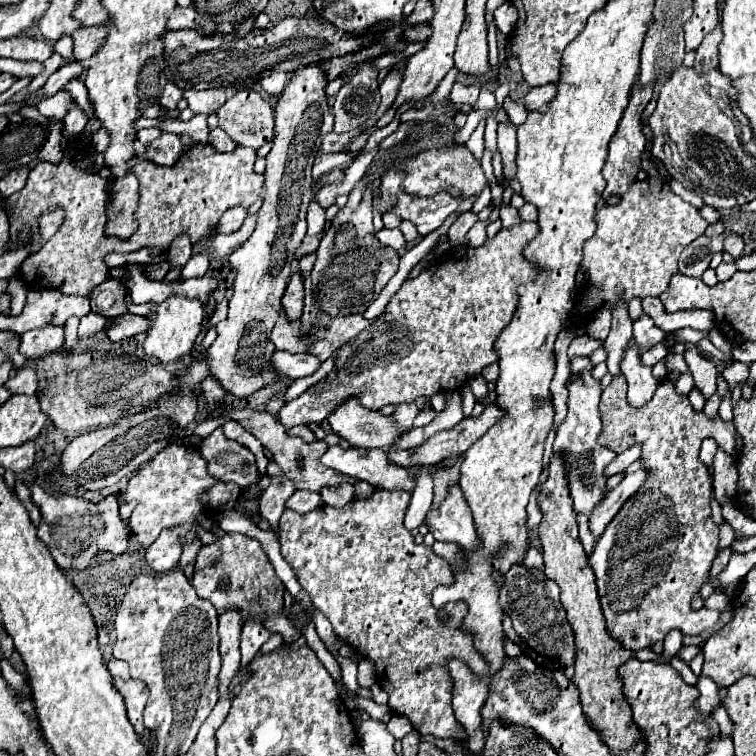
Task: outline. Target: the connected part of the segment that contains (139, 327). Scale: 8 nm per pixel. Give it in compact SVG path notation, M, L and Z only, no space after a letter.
M124 314L114 324L106 324L104 332L106 332L106 336L112 342L118 342L122 338L130 338L130 336L136 336L140 332L146 332L148 330L148 324L150 324L148 318L134 316L134 314Z

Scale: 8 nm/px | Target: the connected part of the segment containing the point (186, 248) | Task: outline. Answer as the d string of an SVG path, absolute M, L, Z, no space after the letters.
M180 234L180 238L176 238L176 242L172 242L172 246L168 248L168 260L170 266L184 266L184 262L192 256L192 244L188 240L186 234Z

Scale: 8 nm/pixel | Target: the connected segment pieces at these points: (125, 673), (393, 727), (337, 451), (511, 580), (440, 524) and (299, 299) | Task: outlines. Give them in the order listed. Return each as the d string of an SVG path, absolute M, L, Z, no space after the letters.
M112 659L107 663L114 678L130 678L129 666L125 661Z
M395 713L388 722L387 729L396 740L402 740L413 730L413 726L405 716Z
M332 446L320 458L320 462L336 472L356 476L370 484L378 484L384 490L406 490L412 492L416 480L410 476L410 470L394 466L388 462L388 456L382 448L340 448Z
M512 566L506 574L504 586L500 588L500 604L504 612L512 618L514 630L530 644L530 648L548 658L556 658L560 664L570 668L574 664L576 646L574 634L564 618L564 608L560 606L560 588L556 582L548 580L542 568L526 568L526 566Z
M452 484L448 488L446 500L438 508L428 510L424 524L436 540L456 542L460 548L468 552L478 546L472 512L468 510L468 504L458 484Z
M296 270L290 278L286 294L282 296L282 308L288 322L294 322L302 316L302 306L304 306L304 284L302 284L300 272Z

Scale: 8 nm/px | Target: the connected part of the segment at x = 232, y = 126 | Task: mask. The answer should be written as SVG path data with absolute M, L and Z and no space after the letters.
M228 88L226 102L216 110L218 126L238 144L258 150L272 140L272 106L252 88Z

